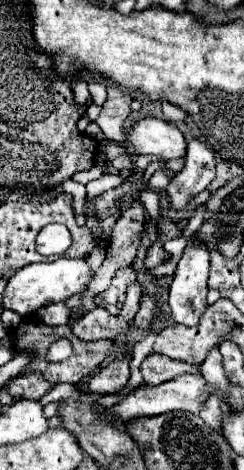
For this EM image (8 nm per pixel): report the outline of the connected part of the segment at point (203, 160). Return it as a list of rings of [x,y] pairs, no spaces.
[[[193,138],[187,146],[185,166],[167,186],[171,204],[175,210],[183,210],[193,196],[205,190],[215,178],[215,160],[207,144]]]

